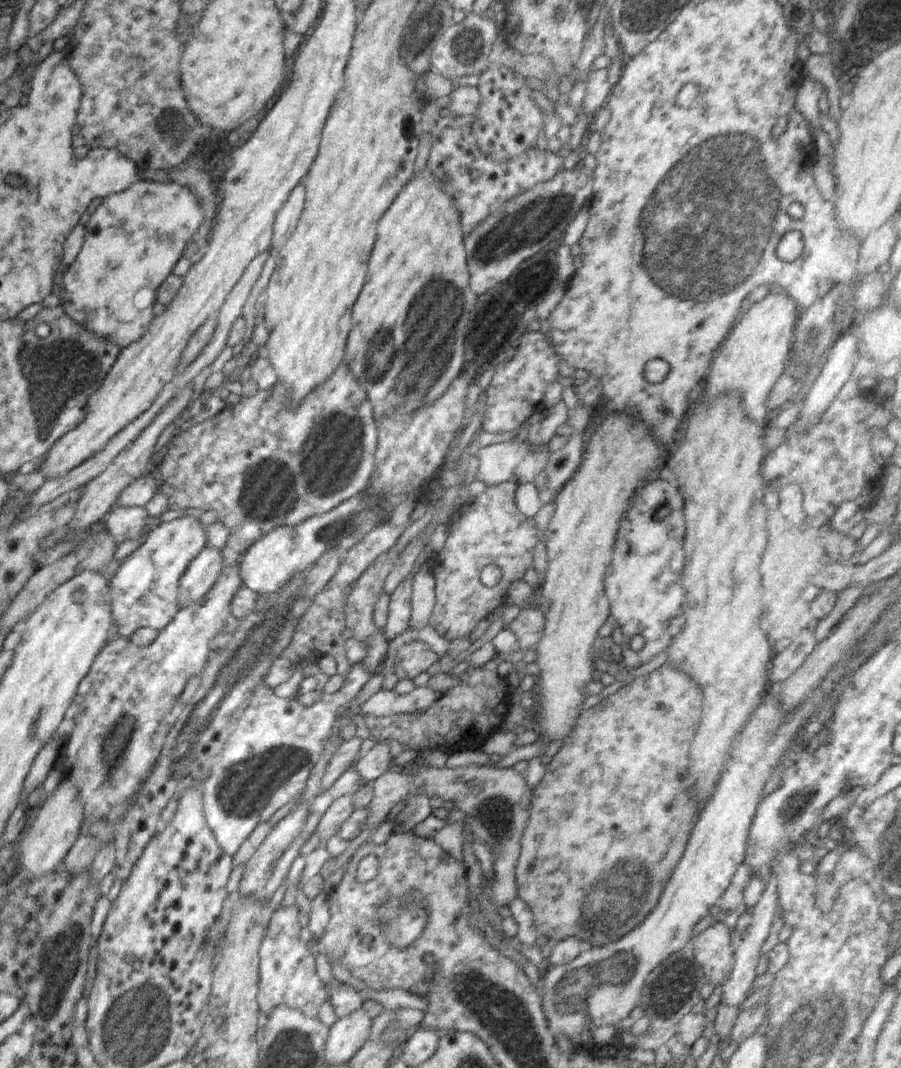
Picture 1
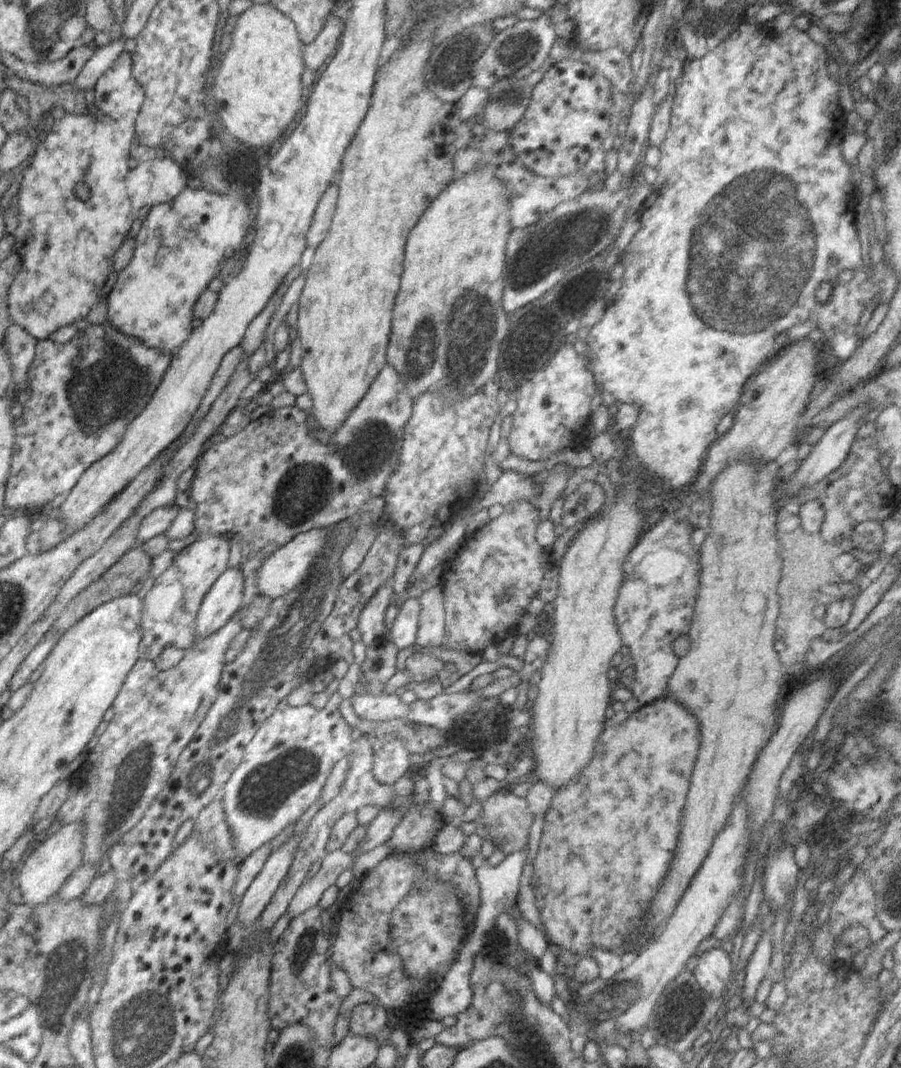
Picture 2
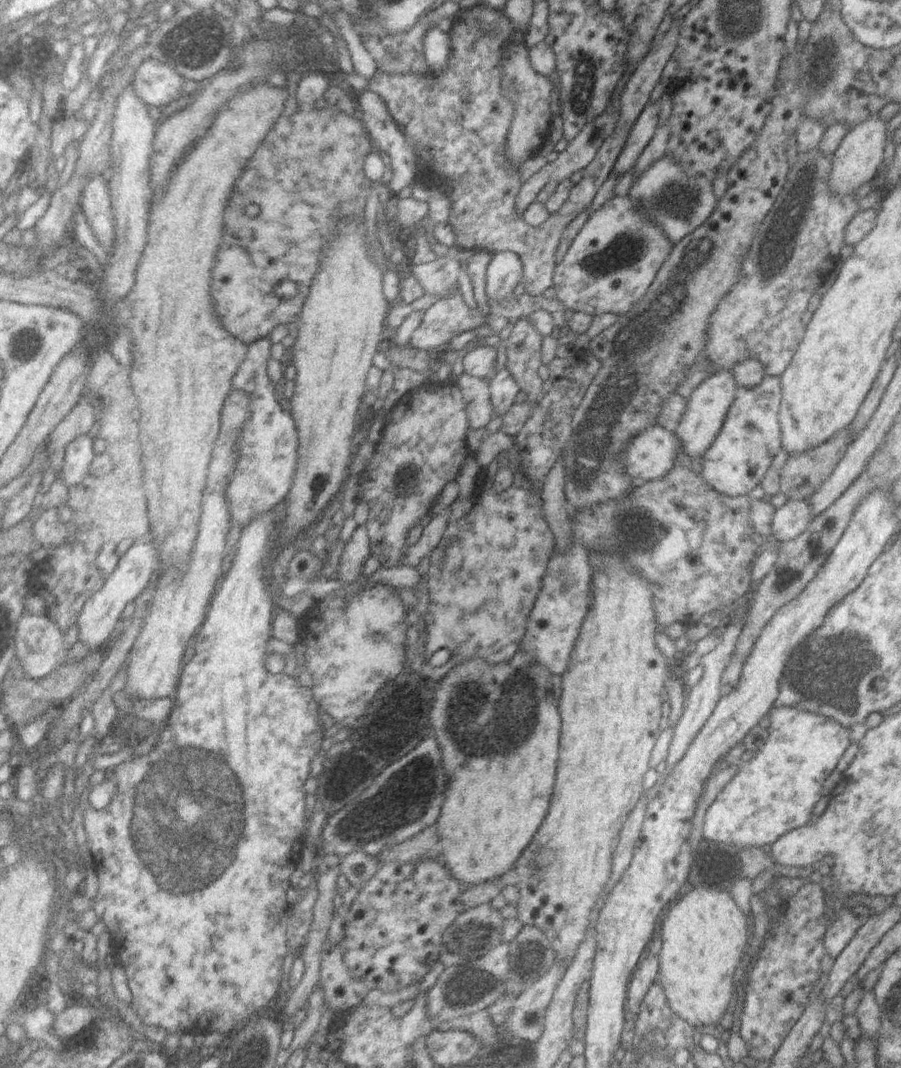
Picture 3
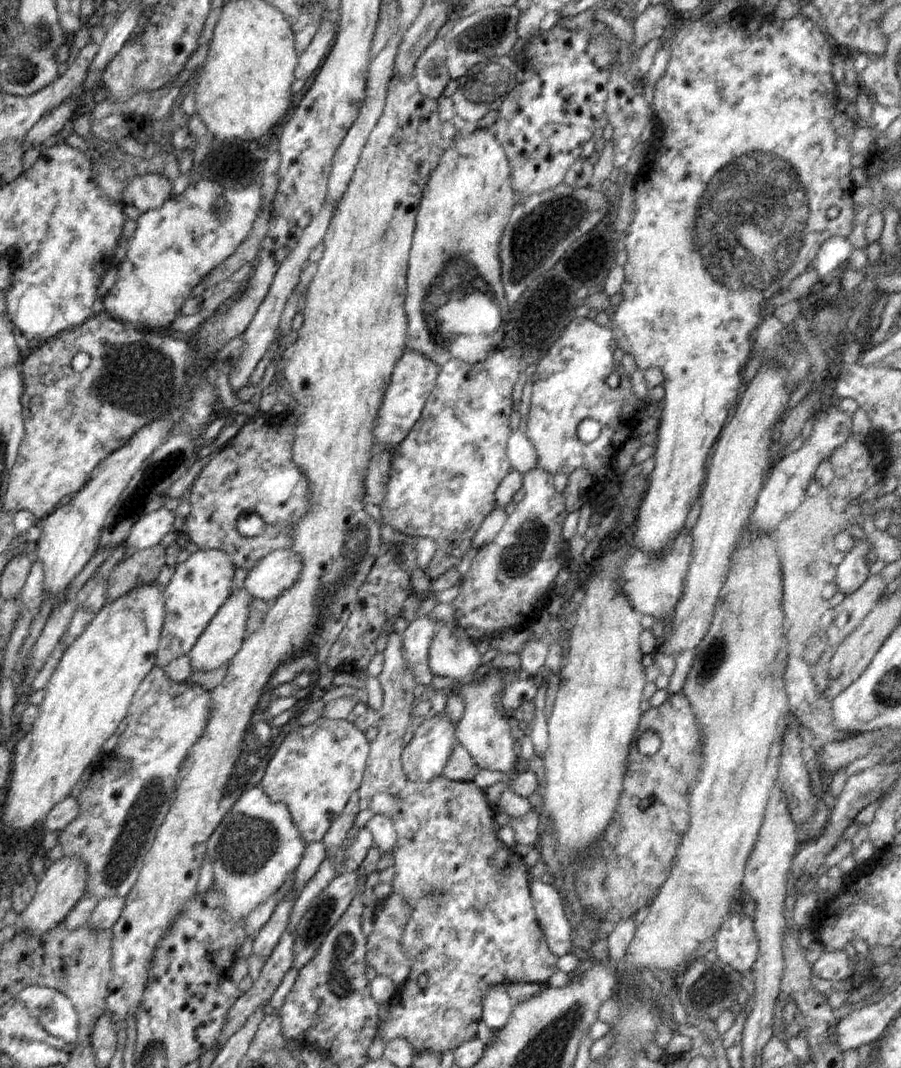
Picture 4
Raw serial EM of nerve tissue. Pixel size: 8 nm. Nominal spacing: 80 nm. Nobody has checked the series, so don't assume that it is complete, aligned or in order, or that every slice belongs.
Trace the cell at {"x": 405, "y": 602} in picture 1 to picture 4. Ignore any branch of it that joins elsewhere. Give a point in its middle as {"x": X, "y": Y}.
{"x": 417, "y": 641}

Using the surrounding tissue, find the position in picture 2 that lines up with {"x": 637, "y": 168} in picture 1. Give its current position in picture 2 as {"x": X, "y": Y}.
{"x": 686, "y": 185}

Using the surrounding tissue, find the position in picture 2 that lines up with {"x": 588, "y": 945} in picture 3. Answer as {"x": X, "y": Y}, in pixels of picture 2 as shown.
{"x": 378, "y": 86}

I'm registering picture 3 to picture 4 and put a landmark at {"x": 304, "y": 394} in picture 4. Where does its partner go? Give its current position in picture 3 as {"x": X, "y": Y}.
{"x": 654, "y": 642}

